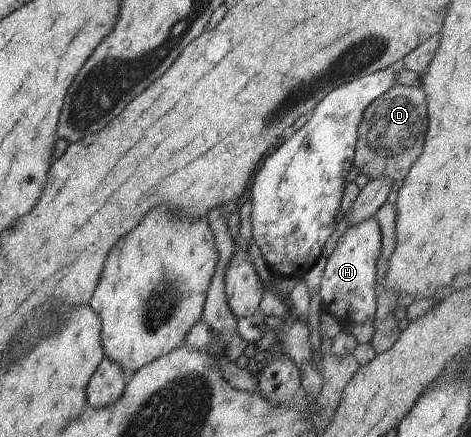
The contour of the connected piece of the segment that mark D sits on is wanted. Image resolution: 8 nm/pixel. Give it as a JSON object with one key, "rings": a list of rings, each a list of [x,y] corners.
{"rings":[[[396,83],[380,95],[363,112],[358,127],[353,165],[369,177],[369,181],[385,176],[391,181],[404,180],[421,155],[427,133],[425,92],[421,85],[406,86]]]}

